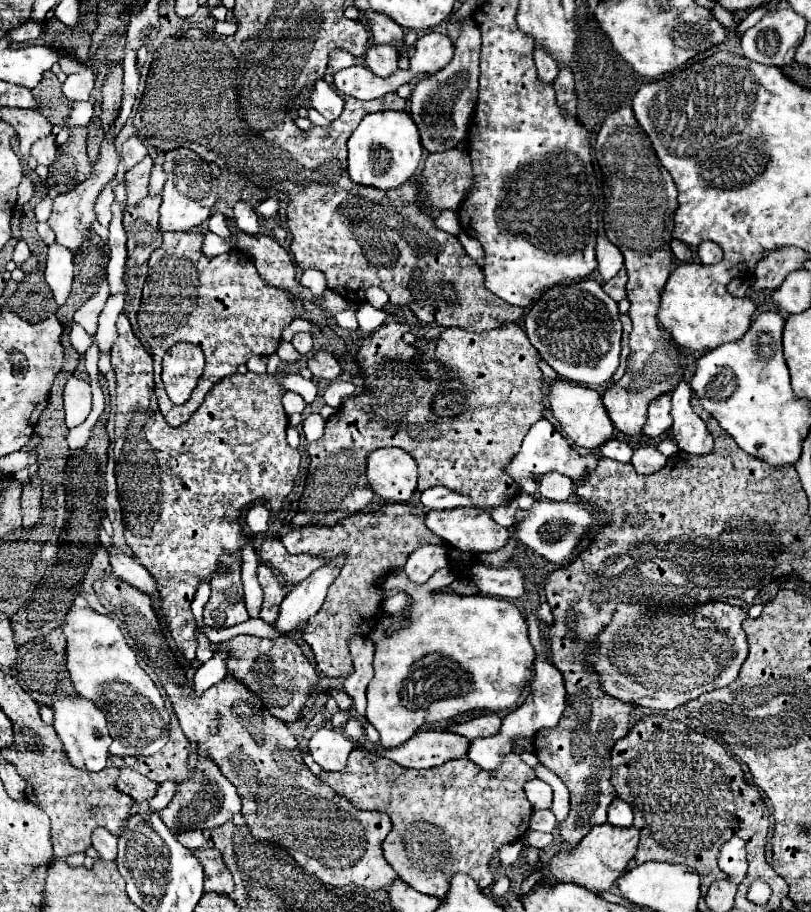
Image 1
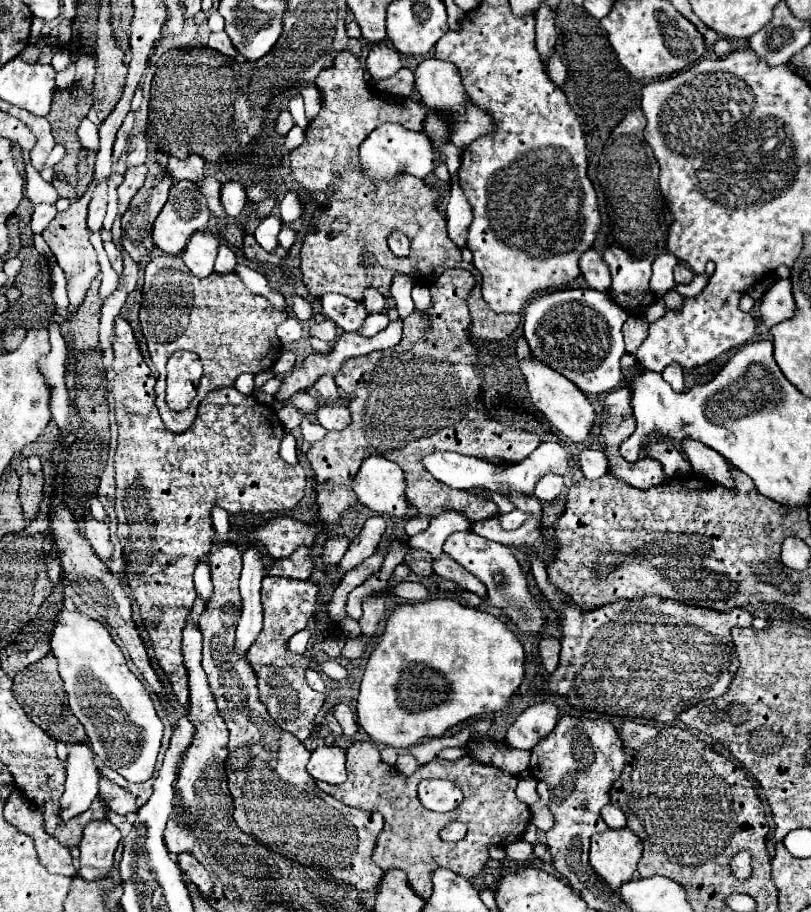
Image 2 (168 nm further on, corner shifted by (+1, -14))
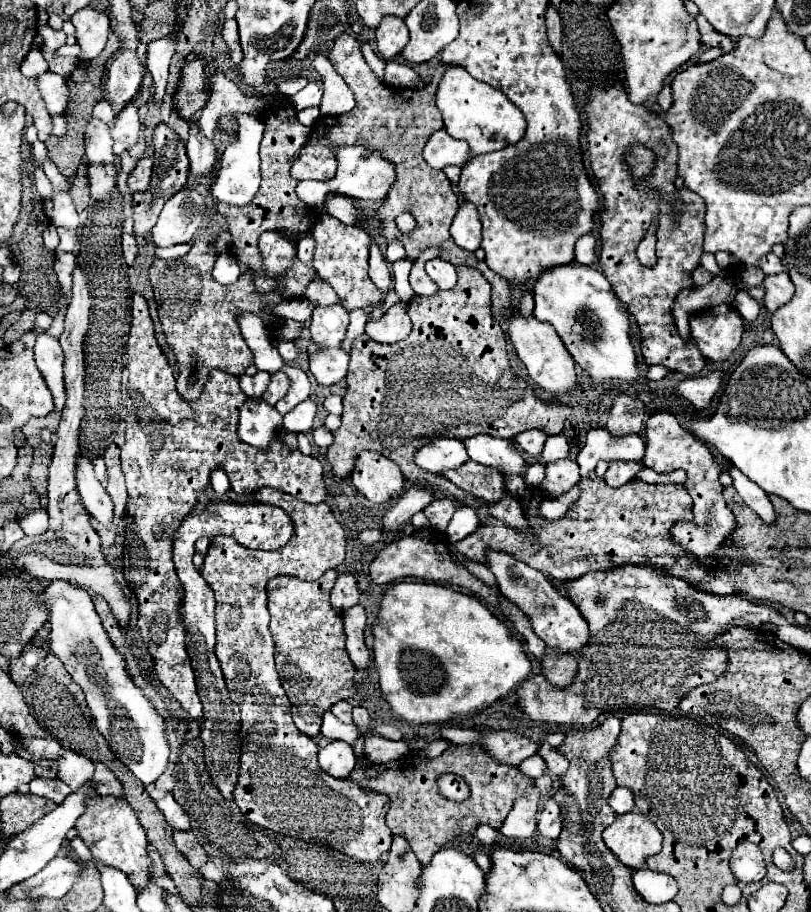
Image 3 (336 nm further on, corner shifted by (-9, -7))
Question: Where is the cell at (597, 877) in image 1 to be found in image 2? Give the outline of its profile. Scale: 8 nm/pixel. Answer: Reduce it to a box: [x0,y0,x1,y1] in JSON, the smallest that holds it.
[589,828,643,890]

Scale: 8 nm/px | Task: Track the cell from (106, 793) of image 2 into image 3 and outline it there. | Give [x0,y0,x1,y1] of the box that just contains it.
[95,763,123,797]

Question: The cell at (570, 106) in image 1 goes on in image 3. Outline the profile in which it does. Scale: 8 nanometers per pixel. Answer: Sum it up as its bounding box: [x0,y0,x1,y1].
[545,3,561,53]

